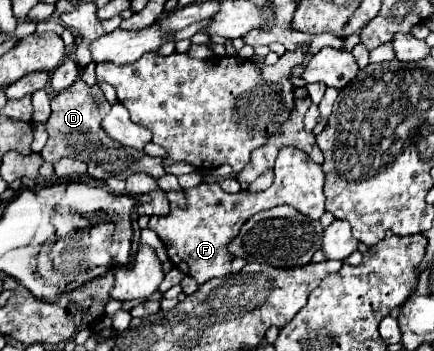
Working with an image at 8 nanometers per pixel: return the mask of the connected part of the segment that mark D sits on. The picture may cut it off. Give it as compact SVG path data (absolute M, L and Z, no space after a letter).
M78 79L72 87L68 87L68 91L60 91L58 95L54 95L52 115L46 123L46 131L50 137L48 137L46 147L42 149L44 161L54 165L64 155L78 157L88 165L88 175L94 179L102 179L102 181L108 181L110 177L126 179L136 173L148 173L154 179L160 179L162 175L166 175L166 169L162 167L160 157L150 157L144 151L138 151L134 147L126 147L118 141L112 141L100 129L100 121L104 119L104 115L108 111L110 111L110 103L98 89L98 85L88 87L82 79Z

